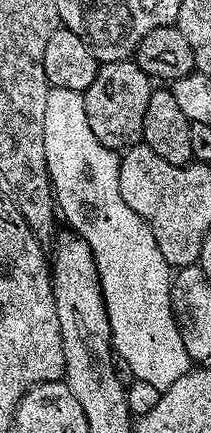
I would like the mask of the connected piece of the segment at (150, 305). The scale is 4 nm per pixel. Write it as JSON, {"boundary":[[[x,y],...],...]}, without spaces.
{"boundary":[[[50,88],[47,111],[43,115],[43,147],[47,155],[49,183],[53,187],[60,216],[64,224],[66,221],[69,224],[66,226],[82,237],[93,252],[107,307],[109,336],[114,353],[127,359],[136,380],[151,383],[151,387],[159,390],[171,387],[175,379],[187,375],[191,368],[190,357],[173,317],[171,266],[167,259],[163,259],[163,251],[159,251],[159,243],[155,243],[151,227],[147,227],[147,223],[139,215],[135,215],[135,211],[131,211],[127,203],[123,203],[123,195],[119,191],[121,158],[118,150],[109,149],[99,143],[99,139],[95,139],[95,131],[91,131],[91,123],[87,123],[84,93]]]}

